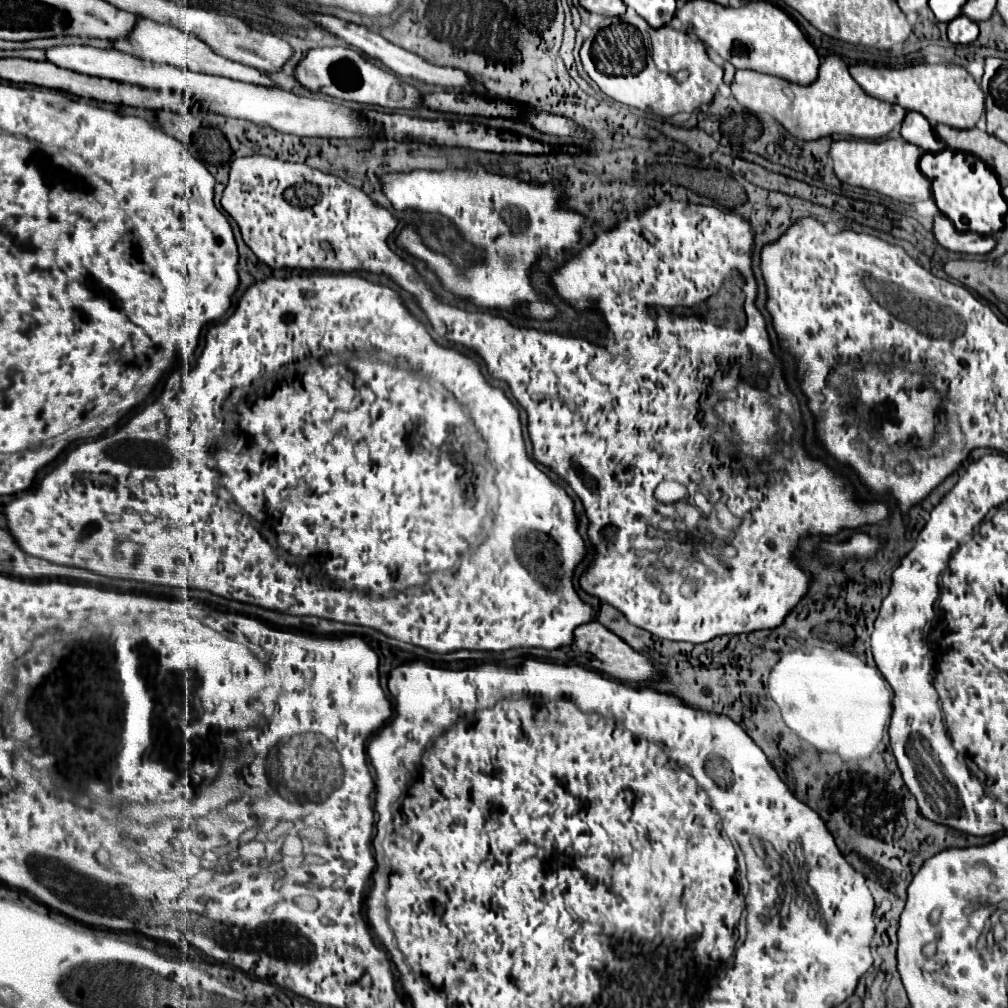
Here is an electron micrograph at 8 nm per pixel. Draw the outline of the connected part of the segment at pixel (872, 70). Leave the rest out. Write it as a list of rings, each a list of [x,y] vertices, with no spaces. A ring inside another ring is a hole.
[[[856,64],[850,68],[852,78],[878,100],[900,104],[906,110],[916,110],[932,126],[948,124],[952,128],[972,128],[984,114],[984,94],[976,80],[962,68],[950,64],[916,64],[906,68],[878,68]]]

